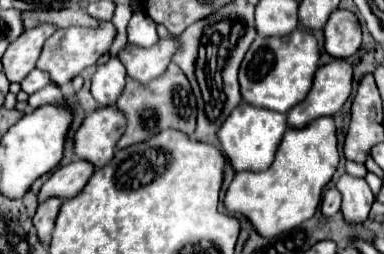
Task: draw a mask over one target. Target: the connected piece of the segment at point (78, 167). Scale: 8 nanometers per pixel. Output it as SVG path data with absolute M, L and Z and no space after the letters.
M77 160L71 162L63 168L59 168L49 180L47 184L41 188L39 192L39 202L57 196L57 198L73 198L77 196L77 192L81 192L89 180L89 176L95 172L95 166L87 160Z

